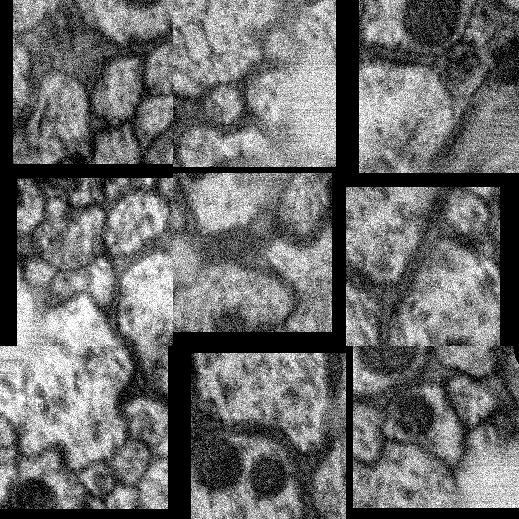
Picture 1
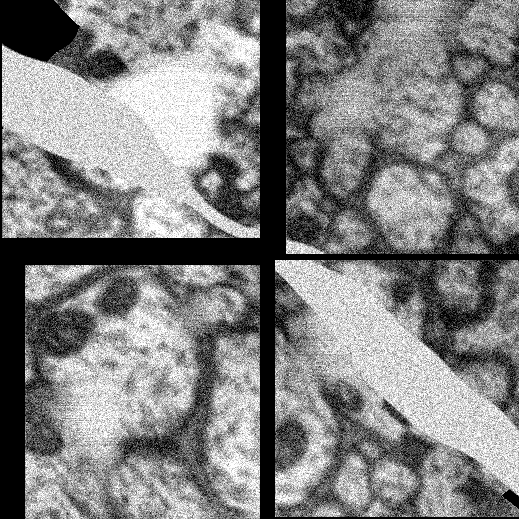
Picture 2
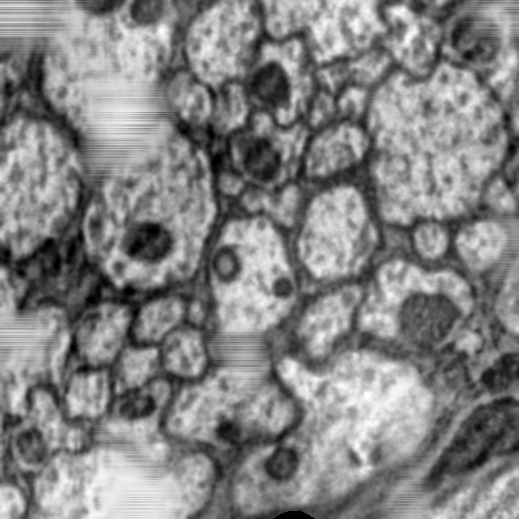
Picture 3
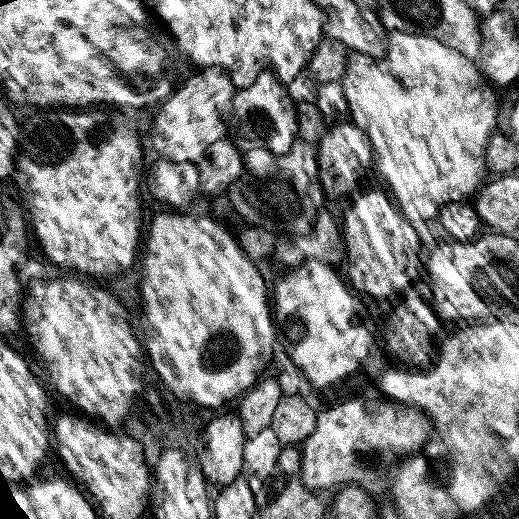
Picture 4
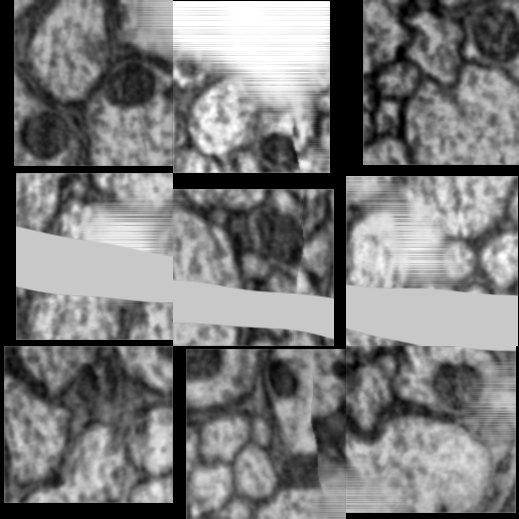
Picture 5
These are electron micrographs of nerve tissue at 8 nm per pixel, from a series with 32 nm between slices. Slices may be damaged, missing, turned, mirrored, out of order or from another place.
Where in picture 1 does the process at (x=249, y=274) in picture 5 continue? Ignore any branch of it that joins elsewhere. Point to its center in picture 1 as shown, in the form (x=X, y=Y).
(x=39, y=272)

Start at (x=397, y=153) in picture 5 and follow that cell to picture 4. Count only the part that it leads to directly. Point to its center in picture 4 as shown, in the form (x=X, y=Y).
(x=348, y=151)

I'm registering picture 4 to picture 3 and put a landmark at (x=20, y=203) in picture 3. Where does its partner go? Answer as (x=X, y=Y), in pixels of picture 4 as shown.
(x=84, y=367)

